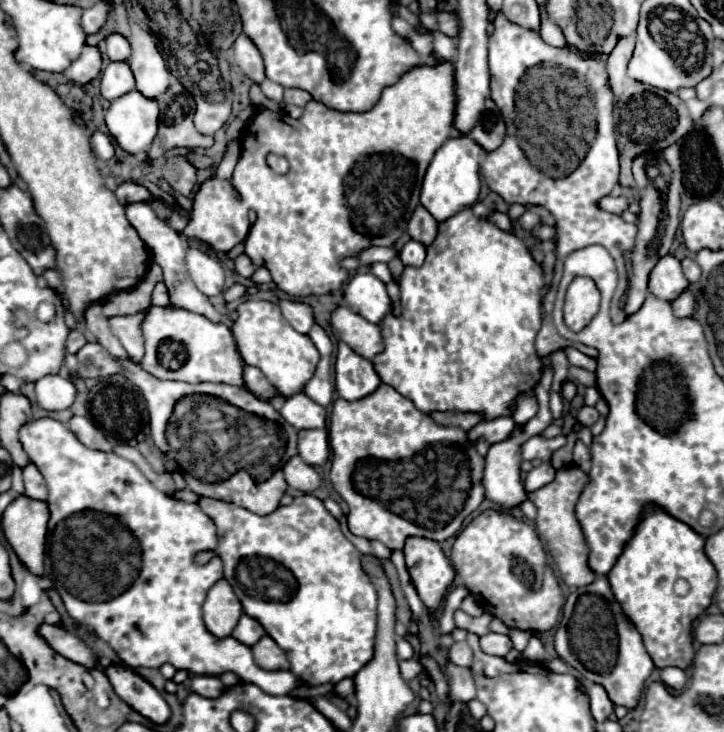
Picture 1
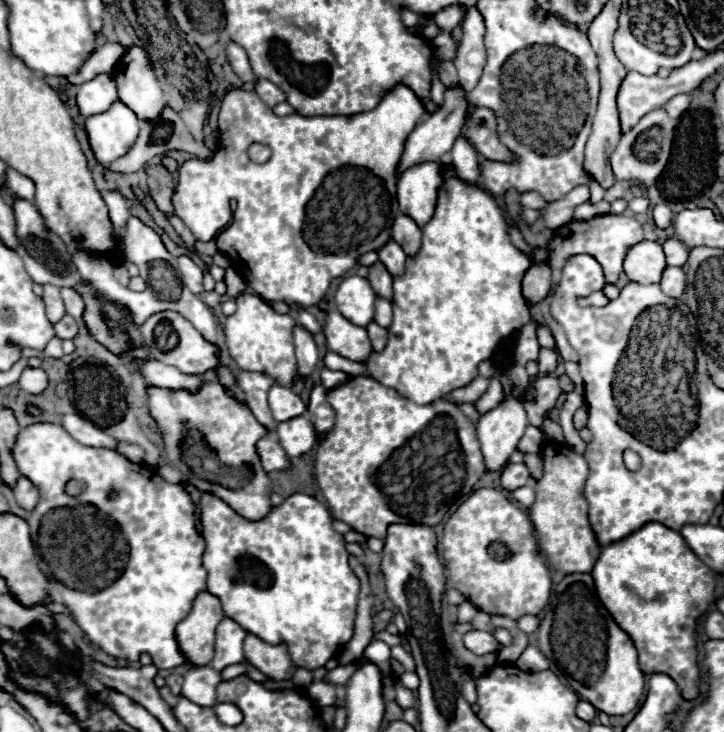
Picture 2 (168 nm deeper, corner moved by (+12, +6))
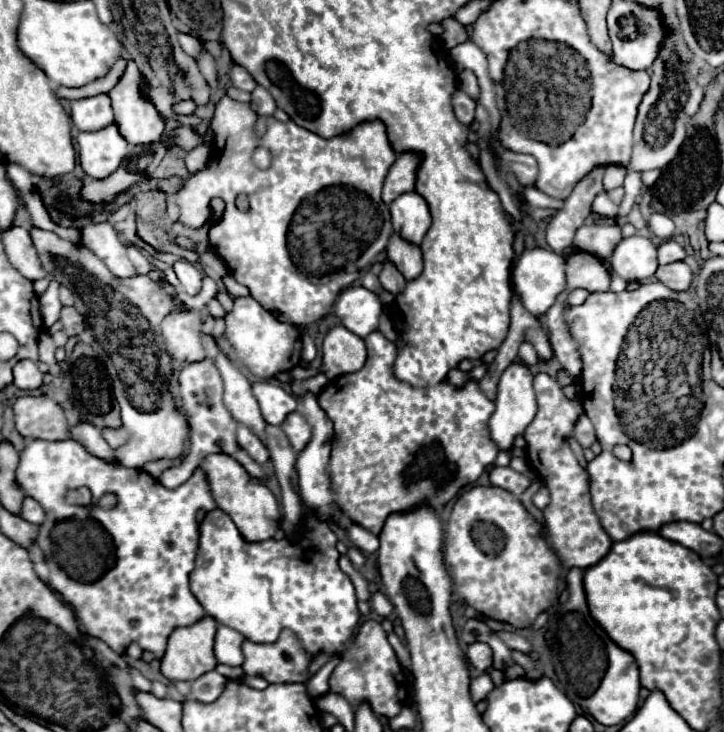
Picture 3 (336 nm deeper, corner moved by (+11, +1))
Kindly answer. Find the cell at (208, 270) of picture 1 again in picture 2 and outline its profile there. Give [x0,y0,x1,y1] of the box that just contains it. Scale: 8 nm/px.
[178,256,204,294]

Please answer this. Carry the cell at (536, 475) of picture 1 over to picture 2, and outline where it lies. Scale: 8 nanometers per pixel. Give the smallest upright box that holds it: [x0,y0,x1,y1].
[502,464,530,490]

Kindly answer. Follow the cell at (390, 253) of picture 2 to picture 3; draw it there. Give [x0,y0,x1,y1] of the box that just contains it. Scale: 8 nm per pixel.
[379,261,405,295]

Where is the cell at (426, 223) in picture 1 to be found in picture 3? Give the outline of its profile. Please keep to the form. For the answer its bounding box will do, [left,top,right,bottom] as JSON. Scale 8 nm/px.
[387,235,423,281]

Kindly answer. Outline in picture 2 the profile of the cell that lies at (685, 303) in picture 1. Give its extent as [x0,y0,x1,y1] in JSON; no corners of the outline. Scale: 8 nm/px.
[660,266,686,298]

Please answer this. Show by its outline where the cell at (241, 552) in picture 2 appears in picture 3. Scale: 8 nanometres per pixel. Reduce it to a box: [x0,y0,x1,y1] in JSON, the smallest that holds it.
[189,511,361,655]

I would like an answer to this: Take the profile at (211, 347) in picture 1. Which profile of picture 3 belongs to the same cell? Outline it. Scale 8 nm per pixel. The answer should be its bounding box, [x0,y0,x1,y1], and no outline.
[161,311,205,361]

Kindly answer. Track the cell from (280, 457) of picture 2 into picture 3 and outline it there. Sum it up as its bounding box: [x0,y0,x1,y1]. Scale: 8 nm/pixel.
[237,425,269,465]

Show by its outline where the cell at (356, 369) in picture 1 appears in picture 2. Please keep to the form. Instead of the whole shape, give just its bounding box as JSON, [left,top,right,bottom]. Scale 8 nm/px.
[322,368,348,390]

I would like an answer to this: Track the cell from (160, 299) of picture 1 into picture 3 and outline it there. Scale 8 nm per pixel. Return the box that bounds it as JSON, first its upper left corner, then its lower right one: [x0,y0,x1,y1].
[31,227,217,469]

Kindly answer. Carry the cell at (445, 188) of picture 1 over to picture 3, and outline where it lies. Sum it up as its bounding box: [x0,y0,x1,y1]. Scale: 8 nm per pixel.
[389,191,431,245]

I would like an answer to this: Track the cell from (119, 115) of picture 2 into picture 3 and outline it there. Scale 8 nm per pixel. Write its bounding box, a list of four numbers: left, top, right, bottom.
[79,125,129,179]

